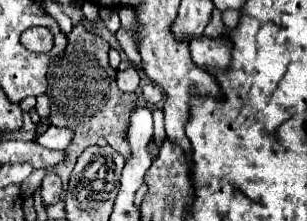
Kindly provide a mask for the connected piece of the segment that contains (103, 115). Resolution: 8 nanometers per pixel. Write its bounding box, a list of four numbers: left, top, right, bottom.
[48,23,136,187]

